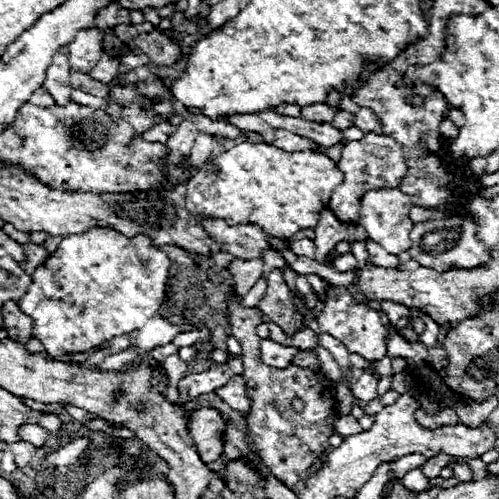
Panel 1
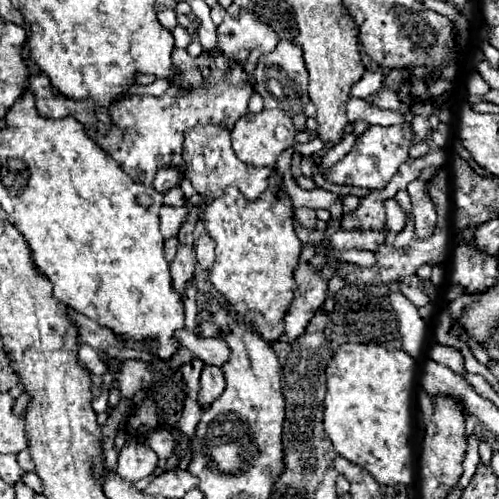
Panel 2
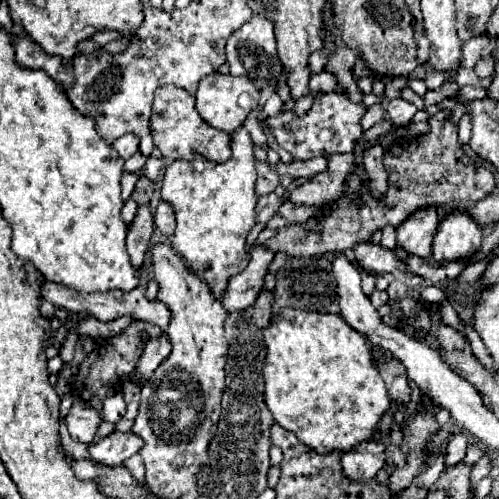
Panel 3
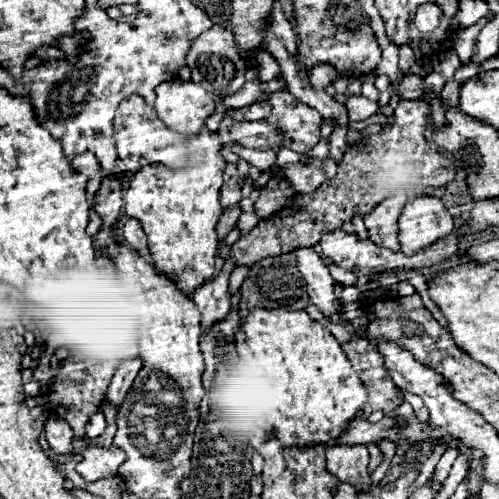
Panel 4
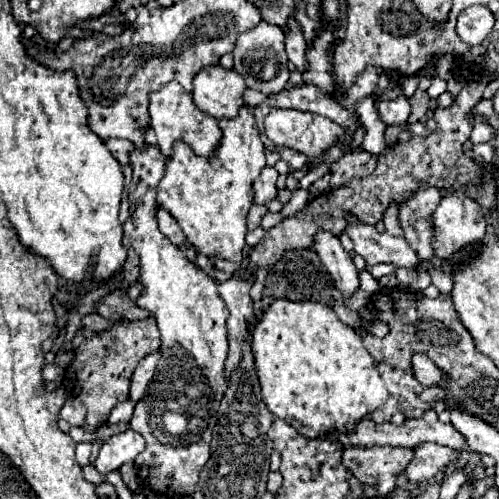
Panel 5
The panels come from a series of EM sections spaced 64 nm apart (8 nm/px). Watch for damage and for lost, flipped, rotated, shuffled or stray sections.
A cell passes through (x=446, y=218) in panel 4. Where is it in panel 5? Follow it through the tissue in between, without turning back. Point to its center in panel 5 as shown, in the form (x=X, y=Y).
(x=459, y=221)

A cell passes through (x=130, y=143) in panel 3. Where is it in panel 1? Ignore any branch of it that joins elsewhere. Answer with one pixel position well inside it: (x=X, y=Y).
(x=364, y=119)

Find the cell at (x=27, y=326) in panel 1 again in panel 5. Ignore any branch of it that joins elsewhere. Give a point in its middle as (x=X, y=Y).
(x=380, y=466)

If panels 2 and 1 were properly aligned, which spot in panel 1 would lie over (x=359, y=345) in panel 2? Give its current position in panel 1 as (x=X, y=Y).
(x=172, y=272)

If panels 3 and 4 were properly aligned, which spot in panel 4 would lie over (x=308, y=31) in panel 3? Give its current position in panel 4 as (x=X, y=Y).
(x=264, y=35)

